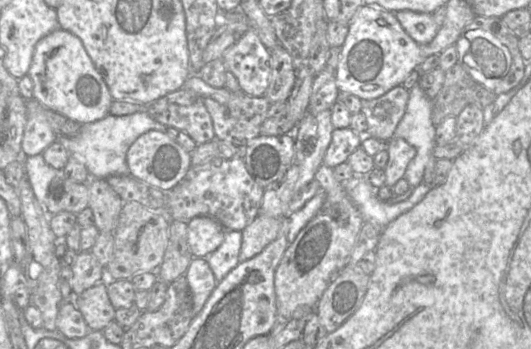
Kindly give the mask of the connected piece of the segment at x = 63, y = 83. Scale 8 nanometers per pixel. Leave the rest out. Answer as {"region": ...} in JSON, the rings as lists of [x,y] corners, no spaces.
{"region":[[[58,28],[38,41],[27,75],[33,81],[33,98],[49,110],[80,124],[95,122],[109,114],[113,101],[109,89],[82,41],[69,31]]]}

